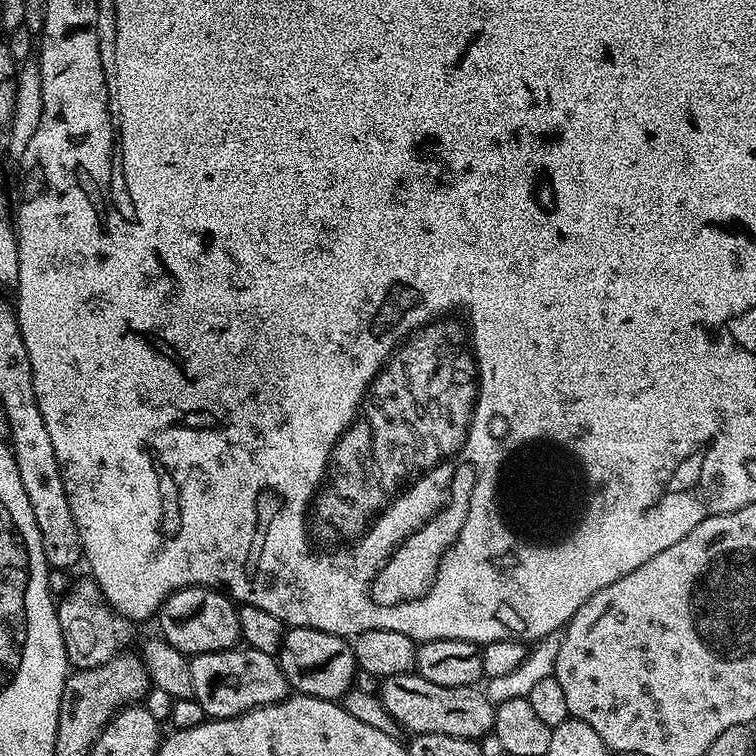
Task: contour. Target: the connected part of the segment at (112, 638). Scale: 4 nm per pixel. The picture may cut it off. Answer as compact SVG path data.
M95 580L78 581L57 603L59 629L62 630L66 656L73 669L82 670L103 665L124 646L128 636L127 621L121 620L106 603Z

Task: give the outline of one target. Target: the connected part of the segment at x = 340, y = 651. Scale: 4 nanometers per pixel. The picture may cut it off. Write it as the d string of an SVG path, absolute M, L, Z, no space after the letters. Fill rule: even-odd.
M289 627L278 653L280 669L299 695L339 701L356 683L357 666L352 645L345 637L313 628Z

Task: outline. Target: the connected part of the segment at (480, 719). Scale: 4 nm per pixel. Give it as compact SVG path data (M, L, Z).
M415 671L383 677L378 684L382 706L405 733L444 734L450 738L482 741L494 726L496 704L476 686L434 686Z

